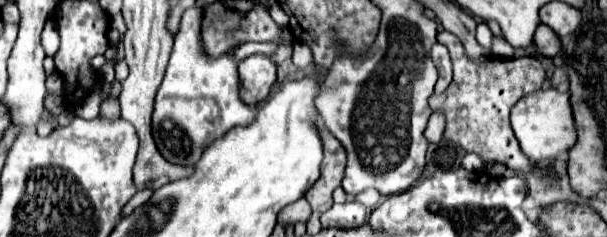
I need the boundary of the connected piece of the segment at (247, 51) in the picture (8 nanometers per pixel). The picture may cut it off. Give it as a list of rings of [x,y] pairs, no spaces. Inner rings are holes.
[[[246,42],[246,44],[240,44],[236,50],[234,50],[234,58],[240,62],[244,60],[246,56],[252,56],[252,54],[272,54],[274,52],[274,46],[264,46],[264,44],[254,44],[254,42]]]

